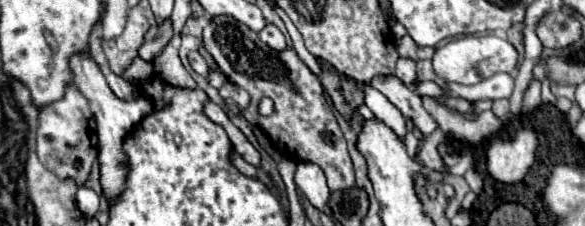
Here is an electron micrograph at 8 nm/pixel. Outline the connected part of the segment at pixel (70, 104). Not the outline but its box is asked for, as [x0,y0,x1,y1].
[37,84,97,186]

